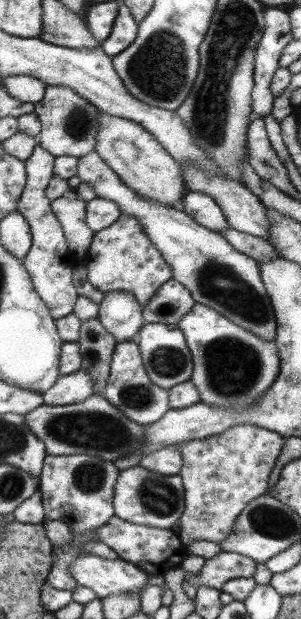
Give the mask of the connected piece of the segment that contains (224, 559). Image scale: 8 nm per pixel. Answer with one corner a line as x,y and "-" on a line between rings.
234,552
216,553
210,559
204,561
204,566
196,575
184,573
183,582
190,582
192,586
210,586
219,591
222,584
236,578
248,578
254,576
256,562
248,556

